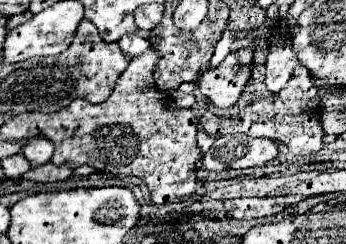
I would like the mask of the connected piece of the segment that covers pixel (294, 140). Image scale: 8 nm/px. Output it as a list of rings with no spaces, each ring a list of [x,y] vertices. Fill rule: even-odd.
[[[298,65],[294,72],[292,79],[288,81],[288,87],[274,96],[257,98],[240,111],[238,116],[218,117],[212,111],[206,111],[206,115],[200,119],[204,131],[208,131],[214,137],[243,133],[254,138],[274,139],[274,141],[284,143],[294,155],[312,155],[320,151],[324,145],[324,129],[320,127],[320,119],[318,119],[318,109],[320,109],[318,91],[306,67]],[[298,73],[302,73],[302,81]]]

